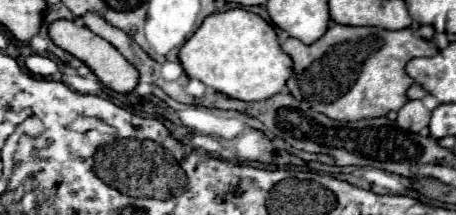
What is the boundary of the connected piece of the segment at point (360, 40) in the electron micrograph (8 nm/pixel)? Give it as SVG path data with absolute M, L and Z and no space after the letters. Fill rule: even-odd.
M332 24L328 32L310 46L288 38L282 50L294 60L294 72L286 86L296 100L306 100L316 112L332 120L354 122L370 116L386 116L390 110L398 112L408 102L406 90L412 86L412 80L404 72L406 62L438 52L436 46L418 38L414 28L418 28L418 24L398 32Z

